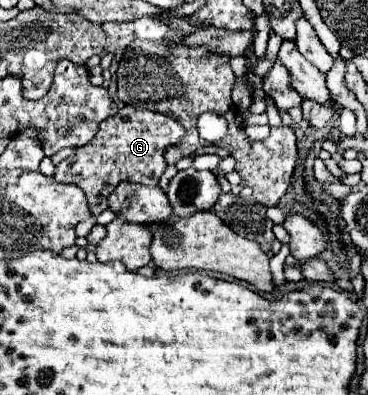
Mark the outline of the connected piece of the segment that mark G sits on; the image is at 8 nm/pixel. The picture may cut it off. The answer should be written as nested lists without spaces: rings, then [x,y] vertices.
[[[124,105],[114,117],[102,121],[96,137],[90,143],[78,147],[72,157],[56,165],[54,179],[82,187],[90,211],[98,215],[108,209],[108,195],[118,187],[120,181],[128,179],[136,183],[156,185],[166,169],[164,149],[172,143],[178,143],[182,135],[184,127],[176,123],[170,115]]]

